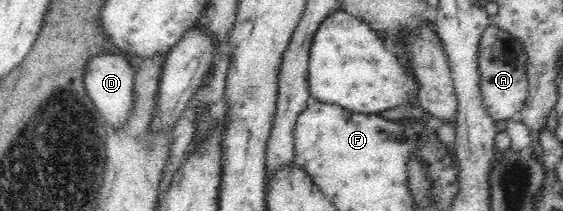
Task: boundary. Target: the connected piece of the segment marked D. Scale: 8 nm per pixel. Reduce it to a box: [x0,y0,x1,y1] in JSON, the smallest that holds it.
[83,51,134,131]

